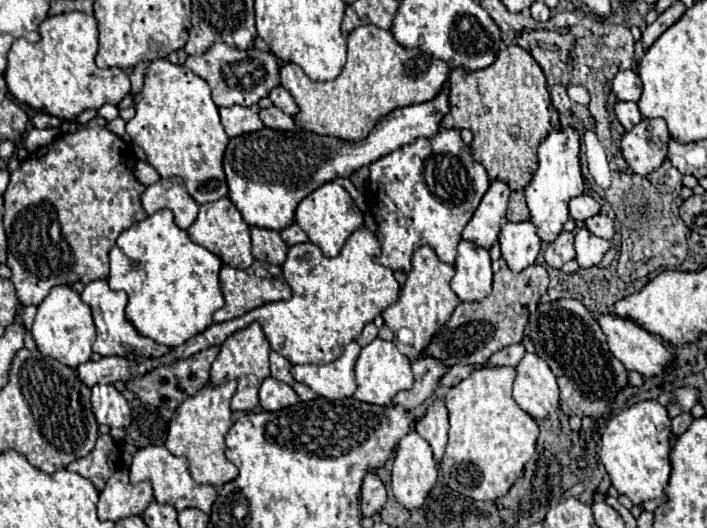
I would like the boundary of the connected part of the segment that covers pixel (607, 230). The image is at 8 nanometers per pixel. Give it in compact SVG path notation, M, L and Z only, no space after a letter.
M596 214L596 216L588 218L586 228L592 234L596 234L600 238L606 238L606 240L612 240L612 236L614 236L614 222L612 222L612 218L608 218L604 214Z

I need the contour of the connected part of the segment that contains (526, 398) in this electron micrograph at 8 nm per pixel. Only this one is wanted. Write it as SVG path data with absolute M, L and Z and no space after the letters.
M524 354L516 366L514 400L534 420L544 420L558 410L556 376L536 354Z

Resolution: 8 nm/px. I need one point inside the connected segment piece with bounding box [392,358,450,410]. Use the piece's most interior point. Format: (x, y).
(427, 372)

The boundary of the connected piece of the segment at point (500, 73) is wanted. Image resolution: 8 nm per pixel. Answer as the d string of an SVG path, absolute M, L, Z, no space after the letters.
M508 46L498 52L492 66L476 72L450 72L448 78L450 112L442 118L440 128L468 128L474 136L472 156L486 168L490 182L506 182L510 186L510 204L506 218L510 222L528 220L524 184L538 168L536 150L550 132L552 102L546 88L546 78L536 60L520 48Z

